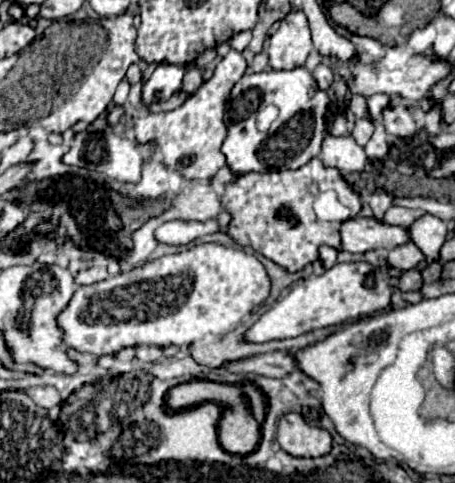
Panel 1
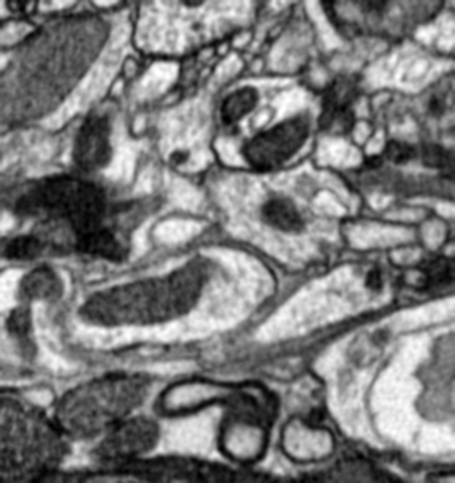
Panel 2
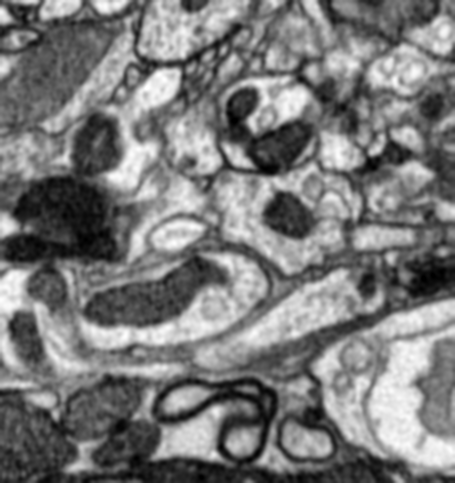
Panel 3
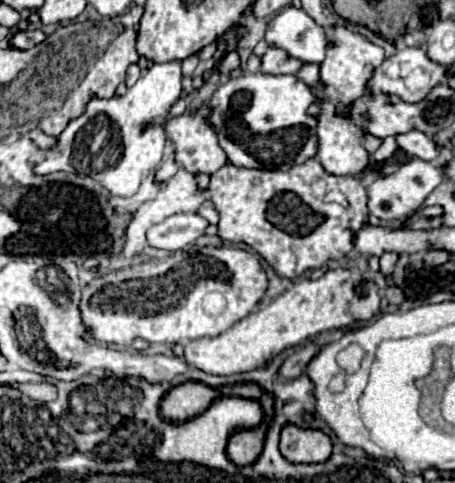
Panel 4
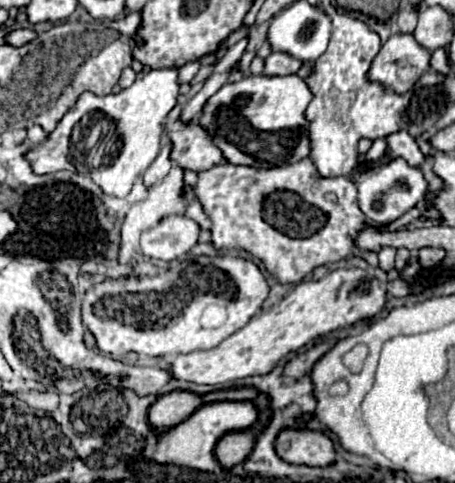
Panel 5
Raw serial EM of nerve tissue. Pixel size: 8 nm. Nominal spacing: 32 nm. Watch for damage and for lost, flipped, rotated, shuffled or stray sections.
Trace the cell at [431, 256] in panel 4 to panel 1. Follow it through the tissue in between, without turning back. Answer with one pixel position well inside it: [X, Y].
[453, 248]

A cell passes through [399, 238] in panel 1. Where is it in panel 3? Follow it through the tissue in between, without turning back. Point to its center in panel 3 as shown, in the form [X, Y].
[365, 237]

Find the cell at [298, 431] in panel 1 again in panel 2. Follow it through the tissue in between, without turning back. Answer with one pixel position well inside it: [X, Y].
[304, 443]

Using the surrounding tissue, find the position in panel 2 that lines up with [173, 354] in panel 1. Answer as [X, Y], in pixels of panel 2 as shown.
[178, 353]

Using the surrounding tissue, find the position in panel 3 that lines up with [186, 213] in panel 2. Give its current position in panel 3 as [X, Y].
[190, 216]

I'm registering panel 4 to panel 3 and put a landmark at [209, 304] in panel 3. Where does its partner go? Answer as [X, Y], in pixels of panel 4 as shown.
[209, 298]

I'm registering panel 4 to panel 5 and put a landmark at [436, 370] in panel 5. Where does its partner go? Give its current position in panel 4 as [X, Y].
[426, 369]

